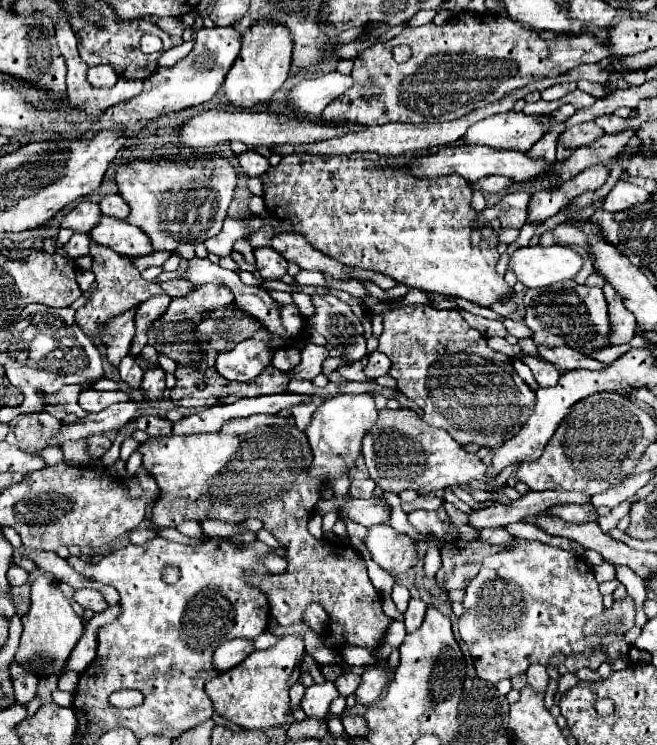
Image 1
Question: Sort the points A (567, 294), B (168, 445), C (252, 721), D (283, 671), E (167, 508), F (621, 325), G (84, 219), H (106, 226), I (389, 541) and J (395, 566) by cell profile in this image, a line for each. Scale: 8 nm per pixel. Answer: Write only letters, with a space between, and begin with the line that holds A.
A
B E
C D
F
G
H
I J

